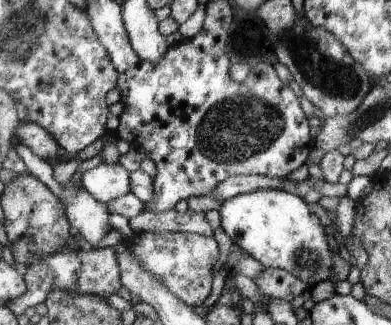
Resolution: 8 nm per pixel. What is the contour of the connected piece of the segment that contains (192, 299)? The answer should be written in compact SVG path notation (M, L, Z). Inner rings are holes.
M152 233L138 235L136 242L127 240L130 250L140 260L142 268L154 274L176 298L192 307L202 306L212 288L210 268L218 258L218 244L214 238L195 233Z

